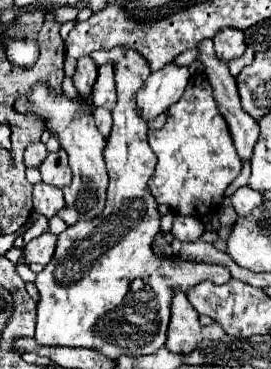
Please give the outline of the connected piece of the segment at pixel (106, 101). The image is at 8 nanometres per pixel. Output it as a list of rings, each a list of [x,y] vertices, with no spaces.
[[[101,64],[99,66],[99,76],[97,76],[95,84],[93,84],[93,94],[91,100],[95,106],[105,106],[105,108],[113,108],[115,106],[115,80],[113,80],[113,66],[109,64]]]

